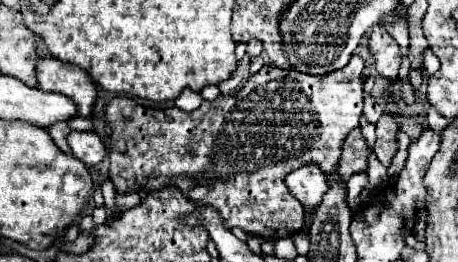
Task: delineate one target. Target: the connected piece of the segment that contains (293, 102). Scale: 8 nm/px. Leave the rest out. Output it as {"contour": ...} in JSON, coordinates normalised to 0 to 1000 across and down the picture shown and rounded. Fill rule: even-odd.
{"contour":[[[773,210],[751,263],[738,263],[738,271],[712,279],[712,286],[668,286],[668,279],[655,279],[655,271],[642,271],[642,263],[607,263],[603,248],[581,248],[581,279],[572,279],[572,294],[563,294],[563,279],[555,279],[555,309],[537,317],[537,347],[528,332],[515,363],[502,363],[502,370],[480,363],[467,385],[441,385],[441,401],[428,424],[415,424],[415,431],[406,431],[389,408],[332,416],[332,408],[314,408],[297,385],[284,385],[284,370],[249,370],[231,408],[231,454],[245,477],[245,515],[240,515],[240,683],[253,706],[253,729],[262,729],[262,737],[293,729],[293,721],[336,729],[336,721],[349,721],[358,706],[406,706],[406,698],[415,698],[415,721],[441,721],[445,729],[445,744],[450,744],[445,767],[454,782],[467,782],[480,805],[480,821],[489,828],[489,844],[502,874],[524,866],[541,897],[568,897],[572,912],[633,905],[633,897],[651,889],[664,866],[664,798],[659,798],[659,775],[651,775],[646,752],[633,744],[633,729],[624,721],[620,676],[624,676],[624,660],[633,660],[651,630],[664,630],[664,622],[677,622],[677,615],[694,622],[707,660],[729,645],[729,630],[742,607],[751,531],[760,523],[760,508],[769,492],[786,485],[786,447],[790,447],[790,408],[795,408],[790,263],[795,263],[795,233],[782,210]],[[581,309],[598,309],[598,324],[607,324],[607,340],[598,340],[598,370],[633,370],[633,385],[546,385],[546,355],[581,355]]]}

